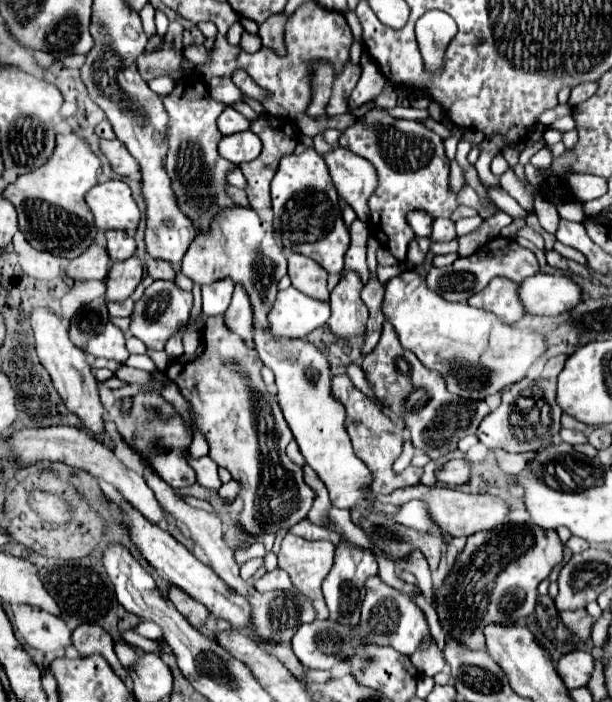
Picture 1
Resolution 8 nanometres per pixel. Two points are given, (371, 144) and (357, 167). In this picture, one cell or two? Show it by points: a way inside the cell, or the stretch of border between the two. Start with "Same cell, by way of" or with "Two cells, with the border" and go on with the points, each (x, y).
Two cells, with the border (339, 146), (347, 147), (356, 155), (370, 161), (374, 169), (376, 169), (378, 186), (368, 199), (368, 207), (370, 208), (368, 222)

